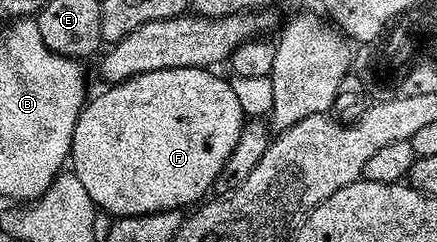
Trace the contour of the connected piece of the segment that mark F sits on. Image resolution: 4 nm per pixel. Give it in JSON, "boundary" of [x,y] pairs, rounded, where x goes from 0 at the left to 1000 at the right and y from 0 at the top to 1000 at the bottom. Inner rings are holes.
{"boundary":[[[467,281],[348,289],[249,351],[245,380],[199,426],[165,554],[156,661],[217,860],[254,876],[261,901],[382,876],[396,860],[426,868],[487,781],[513,669],[522,669],[522,636],[531,636],[549,574],[558,508],[540,372],[531,372],[519,318],[494,302]]]}

